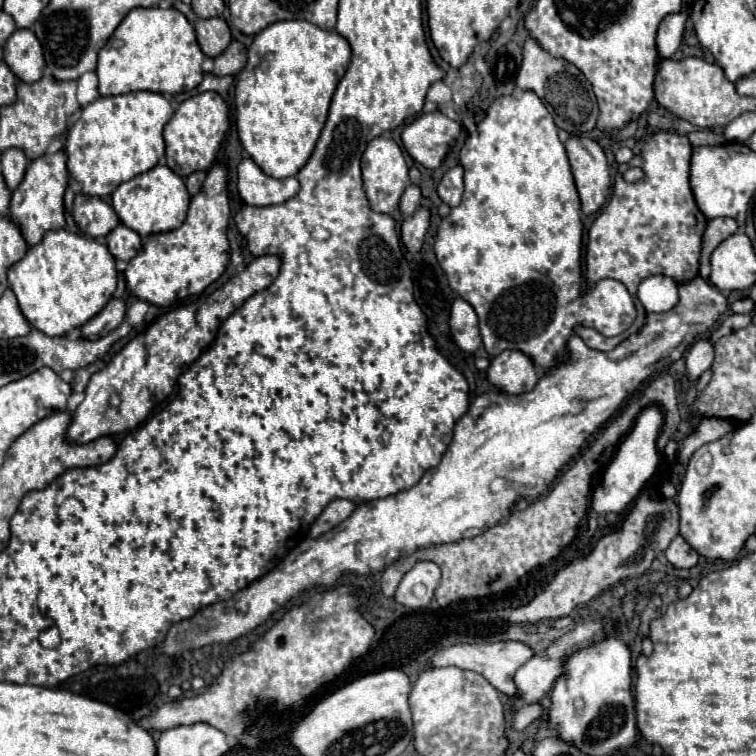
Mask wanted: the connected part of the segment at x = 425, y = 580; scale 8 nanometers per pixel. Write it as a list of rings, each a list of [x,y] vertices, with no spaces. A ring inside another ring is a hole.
[[[417,562],[401,580],[395,602],[407,608],[425,608],[433,600],[433,592],[441,582],[441,570],[433,562]]]

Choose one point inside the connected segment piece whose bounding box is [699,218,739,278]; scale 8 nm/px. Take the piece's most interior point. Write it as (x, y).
(717, 230)

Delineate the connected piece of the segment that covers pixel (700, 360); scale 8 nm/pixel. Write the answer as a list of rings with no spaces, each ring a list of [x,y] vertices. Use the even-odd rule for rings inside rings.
[[[701,338],[693,344],[687,356],[687,372],[691,382],[697,382],[699,376],[713,364],[713,356],[715,356],[715,350],[709,338]]]

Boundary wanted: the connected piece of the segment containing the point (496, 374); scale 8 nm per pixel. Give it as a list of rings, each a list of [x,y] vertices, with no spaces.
[[[505,350],[491,360],[487,378],[491,384],[509,394],[523,394],[525,390],[533,390],[539,372],[527,354],[519,350]]]

